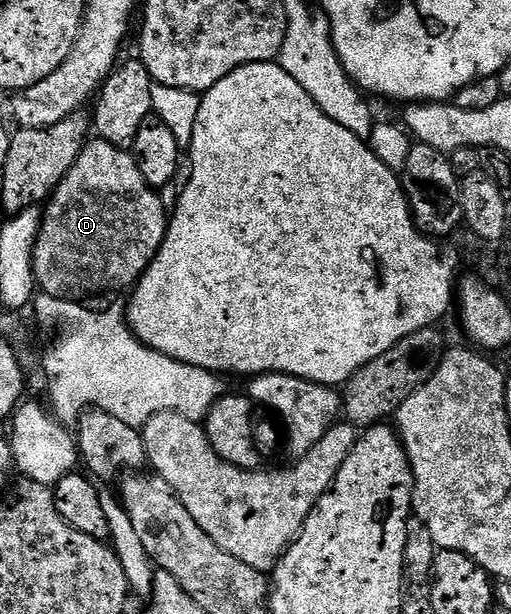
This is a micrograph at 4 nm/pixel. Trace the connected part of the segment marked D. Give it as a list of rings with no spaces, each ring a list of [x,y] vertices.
[[[98,138],[88,142],[81,150],[77,162],[73,162],[69,174],[65,174],[65,178],[55,188],[55,192],[51,195],[50,200],[46,201],[45,207],[42,209],[39,222],[39,237],[33,252],[33,270],[35,271],[35,282],[38,291],[53,294],[53,298],[83,302],[86,301],[86,296],[95,296],[98,292],[119,292],[122,288],[128,287],[127,289],[130,289],[138,284],[139,277],[151,265],[155,255],[159,253],[159,247],[167,233],[169,208],[168,205],[167,208],[163,205],[163,200],[159,196],[162,195],[156,189],[151,188],[149,182],[145,182],[145,174],[141,174],[138,159],[127,148],[118,148],[117,145]]]

